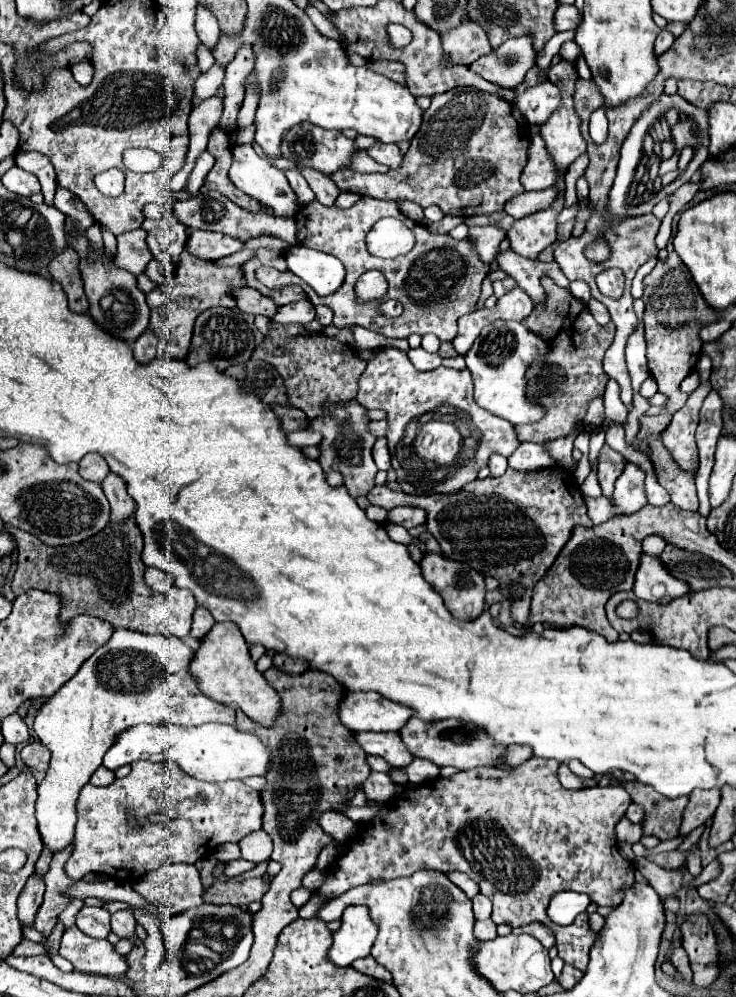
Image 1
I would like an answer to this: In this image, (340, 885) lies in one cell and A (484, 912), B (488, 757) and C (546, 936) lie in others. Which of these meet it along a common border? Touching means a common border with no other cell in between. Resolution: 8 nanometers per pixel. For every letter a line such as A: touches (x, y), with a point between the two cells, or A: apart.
A: touches (490, 900)
B: touches (481, 766)
C: touches (542, 924)

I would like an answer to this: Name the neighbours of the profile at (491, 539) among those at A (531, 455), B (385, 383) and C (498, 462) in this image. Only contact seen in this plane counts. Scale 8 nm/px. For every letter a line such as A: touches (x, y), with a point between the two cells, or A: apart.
A: touches (530, 470)
B: touches (438, 493)
C: touches (501, 474)

